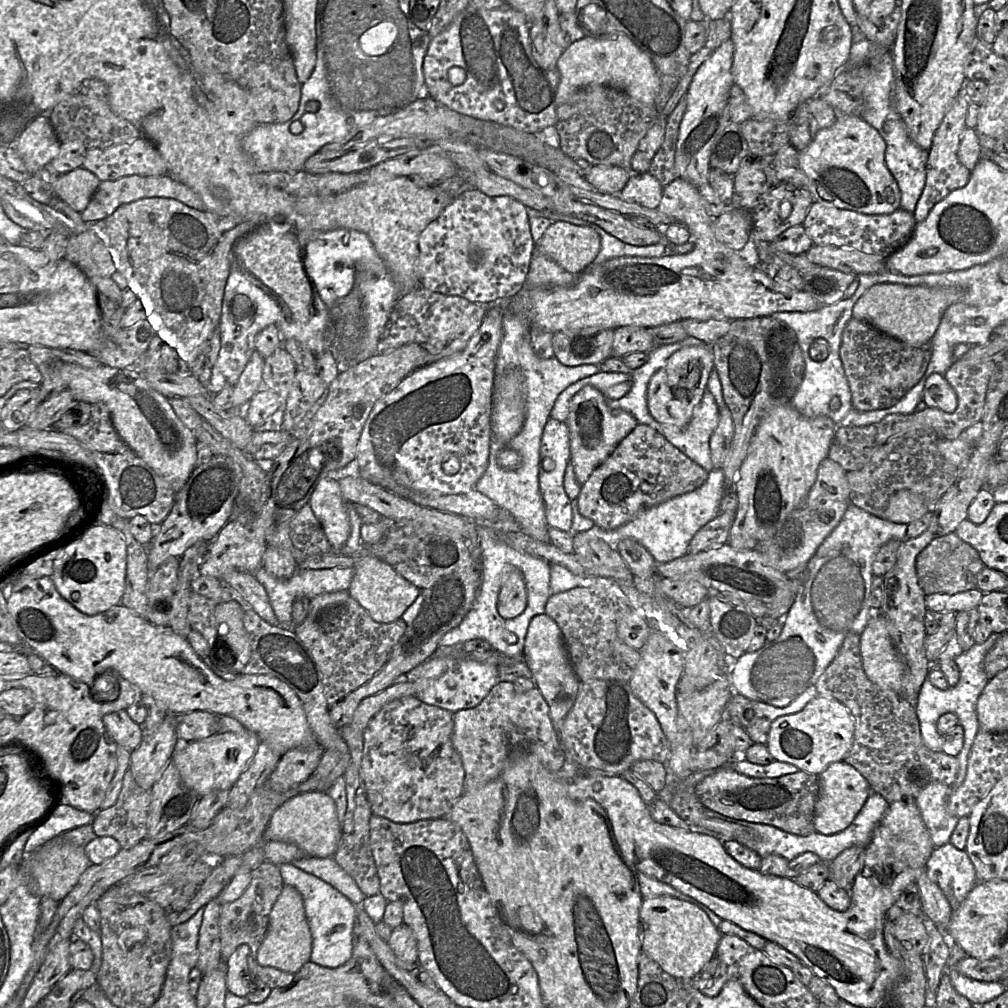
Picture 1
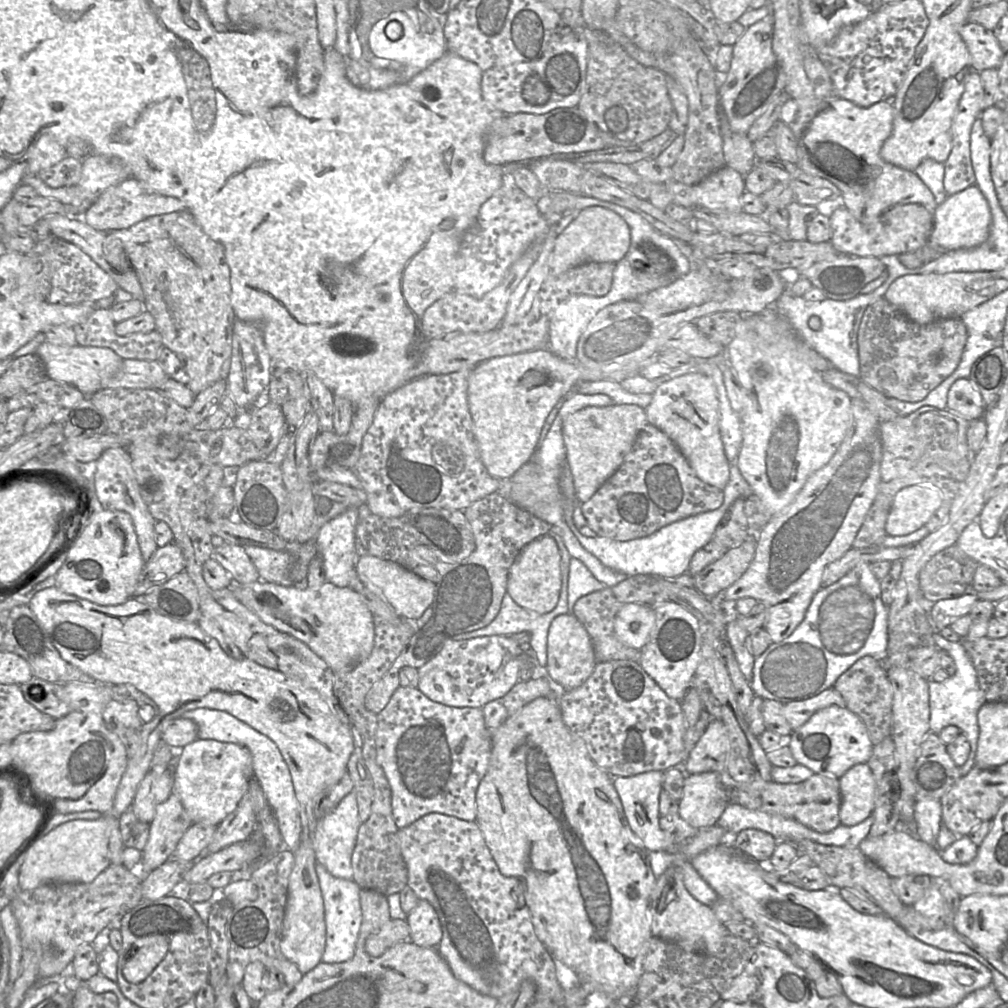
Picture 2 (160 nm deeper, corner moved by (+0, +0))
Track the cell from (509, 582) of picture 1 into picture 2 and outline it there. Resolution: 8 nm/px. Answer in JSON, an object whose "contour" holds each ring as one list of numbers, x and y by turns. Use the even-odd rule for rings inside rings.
{"contour":[[544,535,528,543,511,565,507,580,507,593,522,608,539,614,552,611,561,589,560,553,556,540]]}

